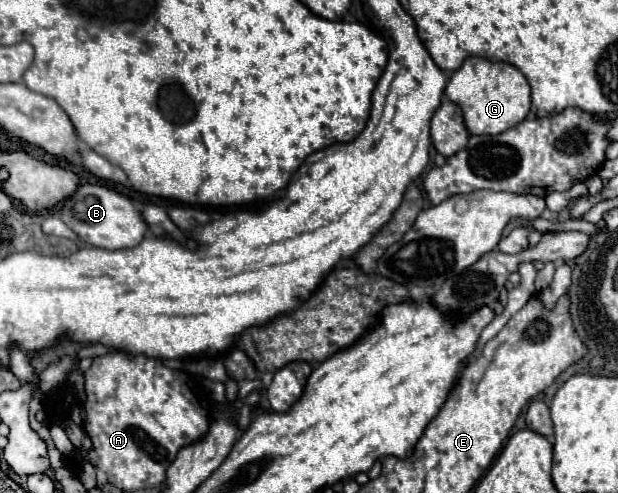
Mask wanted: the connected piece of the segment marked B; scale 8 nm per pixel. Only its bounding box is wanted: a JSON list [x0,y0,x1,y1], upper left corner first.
[60,184,146,250]

